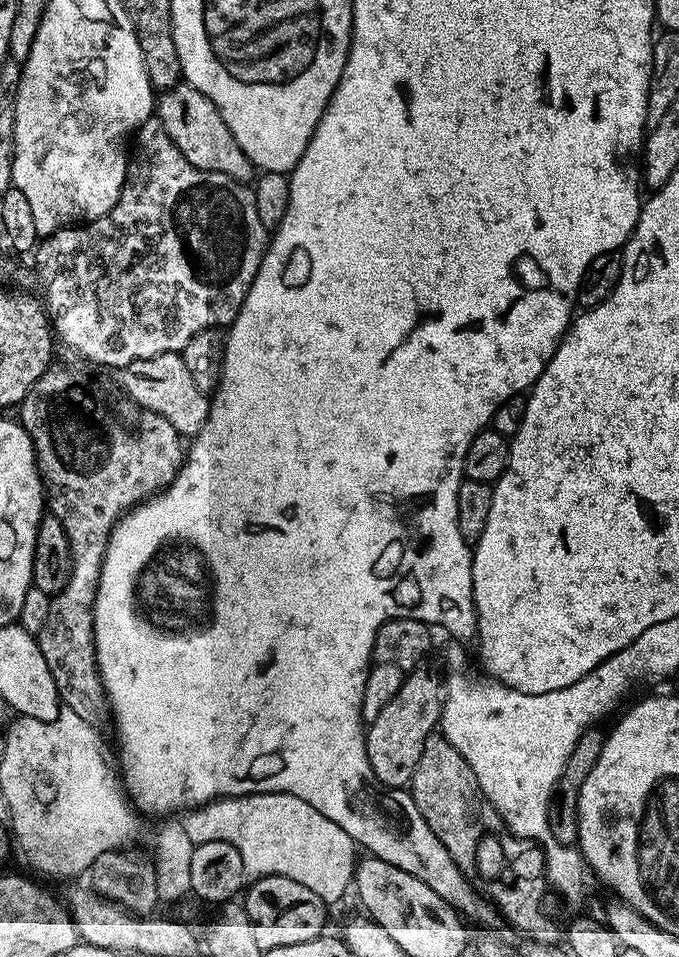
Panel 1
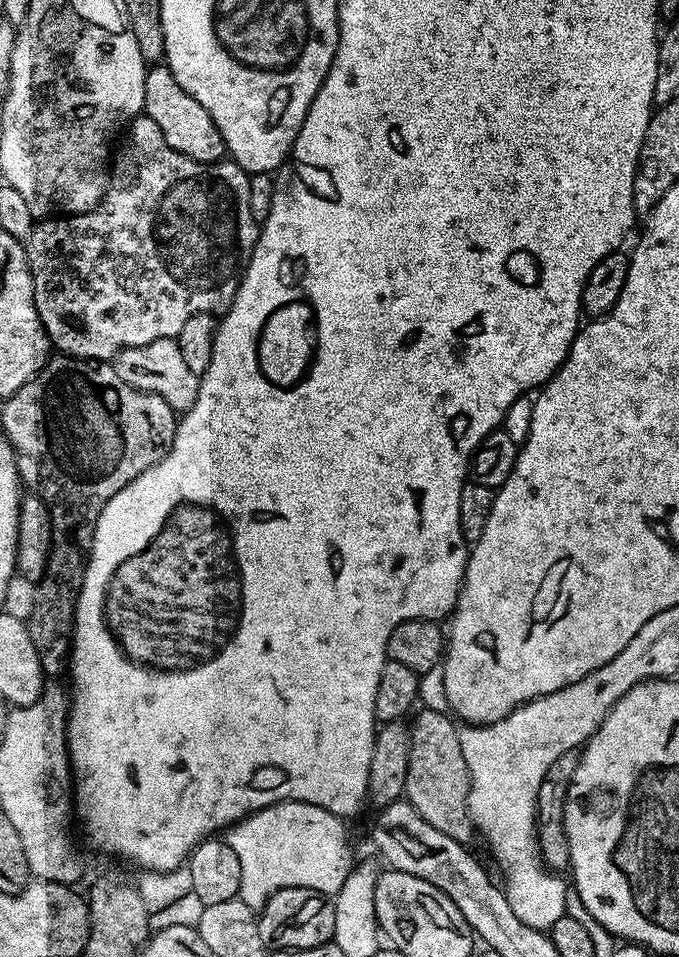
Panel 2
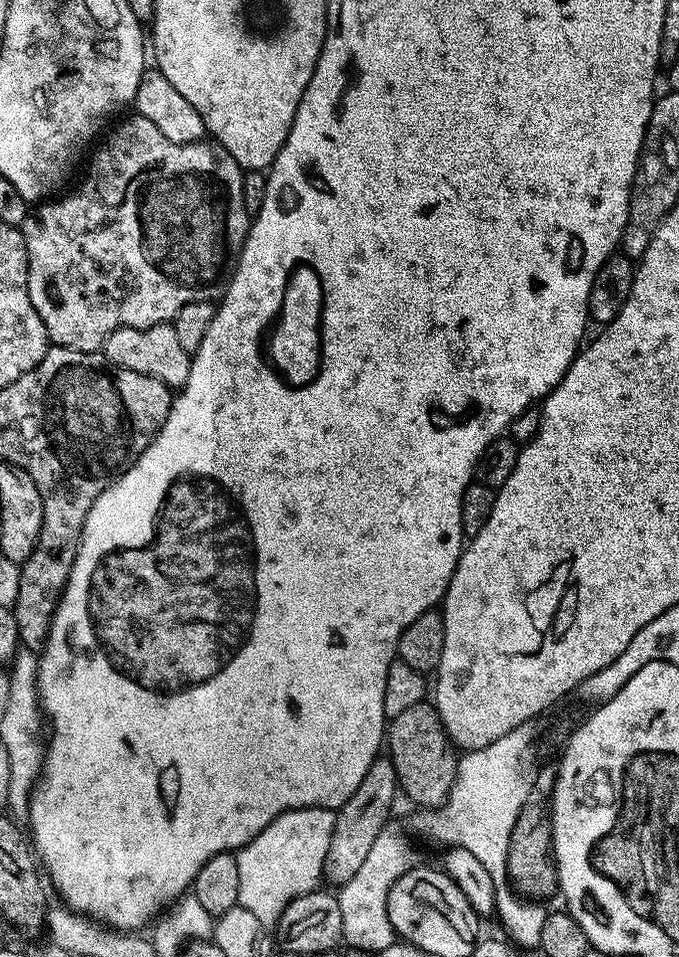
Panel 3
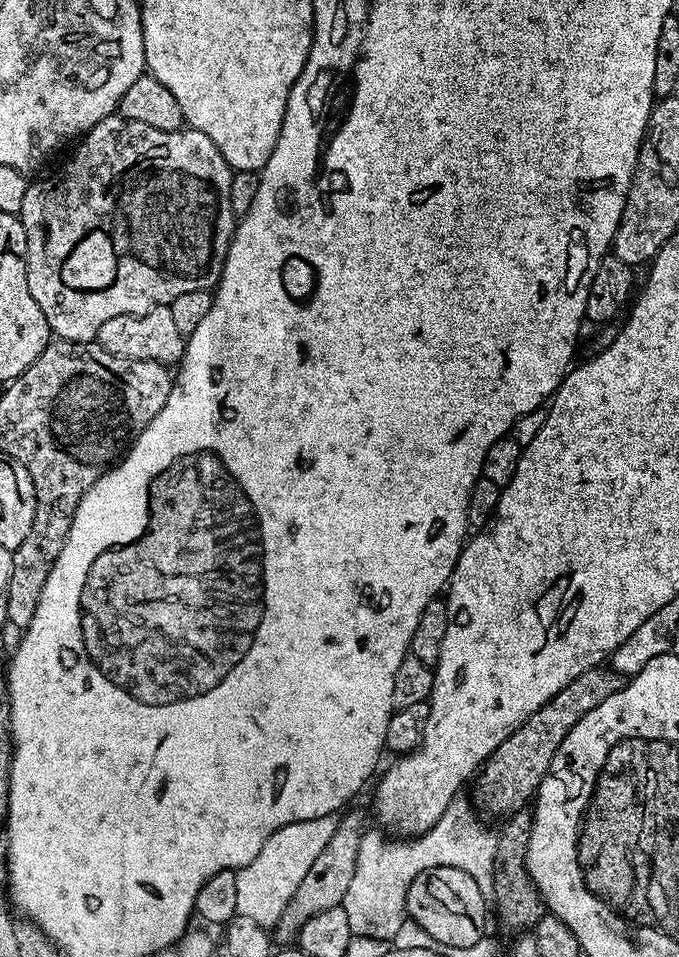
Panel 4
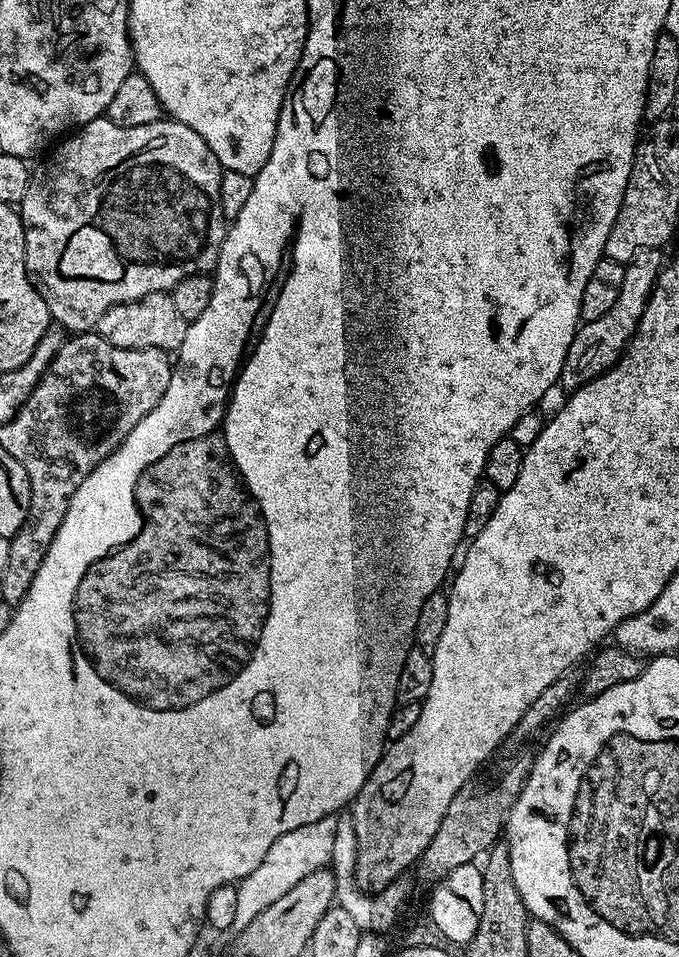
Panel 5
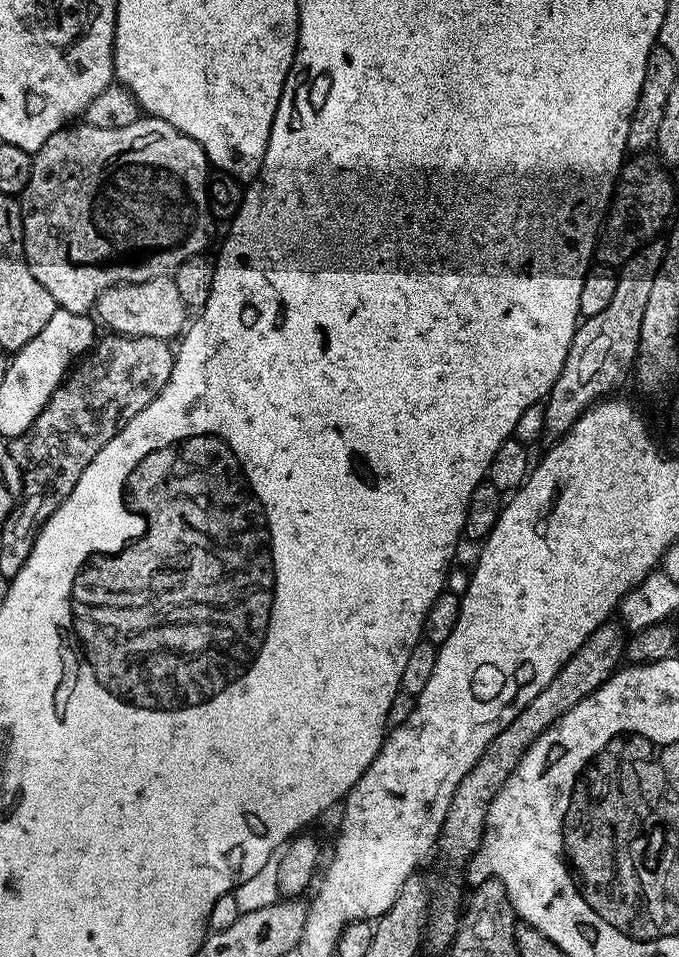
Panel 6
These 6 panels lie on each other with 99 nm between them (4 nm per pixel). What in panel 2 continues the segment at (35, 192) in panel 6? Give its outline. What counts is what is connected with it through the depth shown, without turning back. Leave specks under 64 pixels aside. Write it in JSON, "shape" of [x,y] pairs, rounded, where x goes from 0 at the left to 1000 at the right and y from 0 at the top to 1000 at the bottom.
{"shape":[[[211,119],[193,126],[191,135],[194,139],[189,142],[189,150],[183,150],[177,155],[177,160],[169,160],[168,166],[162,171],[162,183],[159,186],[159,196],[153,200],[153,206],[144,211],[141,217],[135,217],[130,222],[122,222],[113,226],[102,226],[99,224],[84,225],[81,228],[65,228],[54,233],[47,239],[46,245],[38,252],[38,262],[41,264],[41,277],[47,283],[47,298],[50,299],[50,316],[56,324],[56,332],[62,336],[62,341],[68,345],[75,363],[84,369],[97,372],[116,372],[121,376],[150,376],[163,377],[183,364],[191,362],[215,362],[215,357],[227,357],[233,353],[256,353],[268,345],[270,339],[286,328],[297,328],[299,326],[311,326],[314,328],[328,328],[336,325],[337,320],[345,316],[351,299],[359,289],[362,278],[368,274],[368,265],[374,265],[374,257],[377,250],[383,248],[380,231],[374,228],[374,224],[368,224],[368,190],[365,189],[367,181],[351,175],[340,166],[331,165],[321,167],[315,171],[299,171],[297,169],[286,169],[286,165],[274,165],[274,161],[262,161],[262,157],[256,157],[244,149],[244,144],[239,144],[239,136],[233,136],[233,131],[221,124],[219,121]]]}

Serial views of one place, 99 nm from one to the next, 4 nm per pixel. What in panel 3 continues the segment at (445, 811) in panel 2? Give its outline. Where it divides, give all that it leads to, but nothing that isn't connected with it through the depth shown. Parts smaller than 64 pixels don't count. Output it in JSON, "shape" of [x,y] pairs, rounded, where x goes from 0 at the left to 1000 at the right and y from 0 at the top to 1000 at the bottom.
{"shape":[[[620,734],[602,738],[595,745],[571,752],[568,786],[583,805],[588,827],[594,831],[596,828],[610,839],[619,840],[613,842],[624,846],[641,846],[660,835],[672,816],[675,790],[651,759],[641,735]]]}

